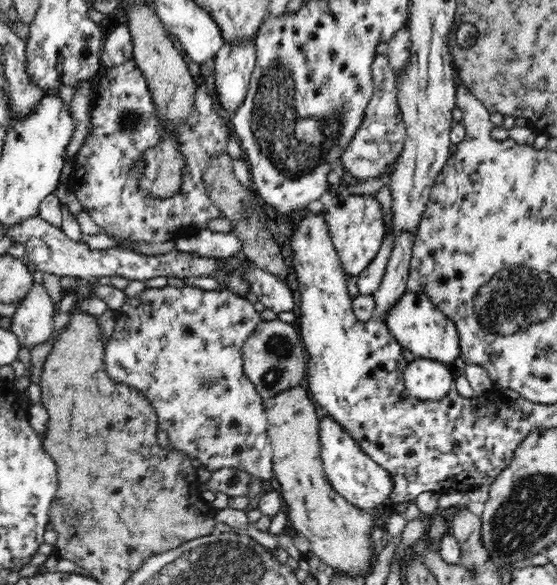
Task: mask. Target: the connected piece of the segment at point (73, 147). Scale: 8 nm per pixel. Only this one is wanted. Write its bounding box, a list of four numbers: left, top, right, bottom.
[67,80,93,159]

